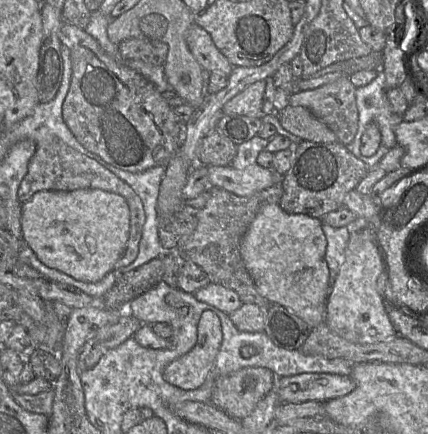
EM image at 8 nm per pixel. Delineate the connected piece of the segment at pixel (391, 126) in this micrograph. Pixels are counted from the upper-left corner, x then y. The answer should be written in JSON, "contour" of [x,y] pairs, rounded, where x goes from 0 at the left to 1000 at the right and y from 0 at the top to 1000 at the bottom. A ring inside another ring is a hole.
{"contour":[[[893,159],[860,196],[832,203],[832,240],[836,249],[836,300],[825,325],[808,334],[811,343],[862,387],[881,387],[886,371],[909,343],[928,336],[923,300],[942,279],[942,265],[925,263],[902,221],[902,177]],[[862,283],[876,283],[890,306],[890,334],[864,362],[841,348],[843,318]]]}

